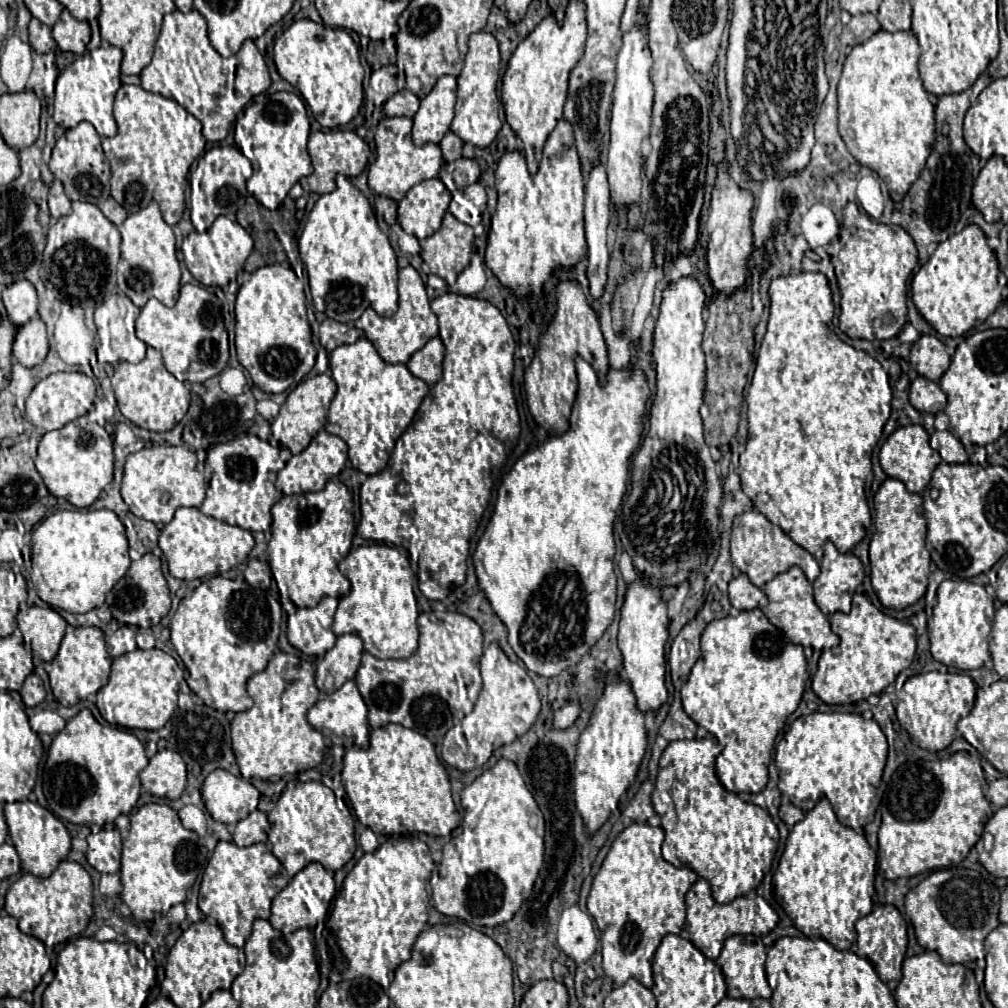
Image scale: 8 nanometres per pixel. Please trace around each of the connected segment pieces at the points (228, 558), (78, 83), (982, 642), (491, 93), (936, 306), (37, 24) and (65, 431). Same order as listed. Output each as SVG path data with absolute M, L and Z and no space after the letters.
M178 508L172 522L162 528L158 544L168 558L168 570L174 578L196 580L212 574L224 574L242 564L254 548L254 538L250 530L204 516L198 508Z
M104 44L92 52L84 52L80 58L76 58L55 83L54 98L54 122L62 128L74 128L82 120L92 122L96 132L100 136L114 136L118 132L112 106L114 96L120 88L120 62L122 62L122 50L110 44Z
M959 578L944 580L938 586L936 606L928 622L930 652L934 660L960 670L982 668L990 660L988 642L992 622L994 622L994 600L986 594L984 586Z
M476 32L470 36L466 64L462 74L458 76L458 102L456 102L456 116L450 124L450 130L462 138L462 142L470 142L478 148L486 148L498 134L502 122L498 118L498 96L496 96L496 82L500 74L500 52L498 42L488 32Z
M970 224L962 232L940 242L930 260L912 278L912 298L918 312L942 336L962 336L982 324L1002 302L998 284L998 258L986 242L986 234Z
M32 18L30 24L28 24L28 34L30 34L30 46L40 52L40 54L46 54L50 50L56 48L56 42L54 38L50 36L50 28L44 26L40 20Z
M82 416L58 430L46 432L38 444L38 456L34 462L50 494L56 498L66 498L76 508L88 508L112 482L112 440L100 424L90 422L86 416Z

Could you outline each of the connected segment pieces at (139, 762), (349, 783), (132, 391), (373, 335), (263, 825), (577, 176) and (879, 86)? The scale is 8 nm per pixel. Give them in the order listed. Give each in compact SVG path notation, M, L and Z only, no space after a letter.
M84 708L66 722L66 728L58 732L50 744L48 758L46 758L44 772L42 772L44 796L48 800L50 810L58 818L74 822L74 824L104 826L104 824L114 822L116 816L120 814L130 814L130 810L136 806L138 796L140 796L138 774L146 768L146 764L148 764L148 758L146 758L144 744L130 730L116 726L102 726L92 716L92 712Z
M388 724L382 728L376 728L370 732L370 748L362 750L358 746L350 746L344 754L344 770L342 770L342 784L346 788L346 794L352 802L352 810L356 818L376 834L388 836L388 838L400 838L400 834L414 834L424 832L430 836L442 836L450 838L450 832L458 826L460 816L456 814L456 806L450 794L450 780L440 764L434 744L400 724Z
M148 348L146 358L138 364L120 362L112 376L112 388L116 394L116 402L120 412L136 426L152 430L152 432L166 432L174 424L178 424L190 404L190 390L184 382L176 380L162 362L158 350Z
M406 266L406 268L402 268L398 272L398 294L400 294L400 308L398 308L398 312L394 316L382 318L372 308L368 308L356 320L356 328L364 332L364 336L374 344L378 354L390 364L408 362L408 358L416 350L420 350L430 338L434 338L438 334L438 318L430 310L430 300L426 296L424 282L422 282L420 274L412 266Z
M254 810L252 814L248 814L244 820L240 820L236 824L234 830L234 844L238 846L250 846L256 842L266 842L266 828L268 828L268 820L266 814L260 810Z
M560 120L552 130L544 144L544 154L538 164L538 172L530 174L528 168L512 168L526 166L526 158L522 150L506 152L500 158L496 168L496 190L498 190L498 208L492 216L492 226L488 232L488 248L486 248L486 266L494 272L494 276L508 288L512 288L520 296L540 294L544 282L558 270L570 268L578 264L586 254L586 238L584 238L584 176L580 170L580 156L574 144L574 132L570 122Z
M876 32L870 40L852 48L838 82L838 130L850 154L866 168L878 172L894 202L902 202L912 182L920 176L934 144L934 106L918 76L920 46L912 32Z

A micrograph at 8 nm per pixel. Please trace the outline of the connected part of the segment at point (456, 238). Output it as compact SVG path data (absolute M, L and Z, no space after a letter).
M446 212L442 228L430 238L420 241L421 257L432 274L444 278L448 284L468 266L472 256L474 232L468 224L462 224Z

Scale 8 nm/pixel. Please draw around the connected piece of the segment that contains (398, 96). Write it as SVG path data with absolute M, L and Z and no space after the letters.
M402 90L396 92L386 104L384 104L384 112L386 116L408 116L412 118L418 112L420 100L416 94L412 94L410 90Z

